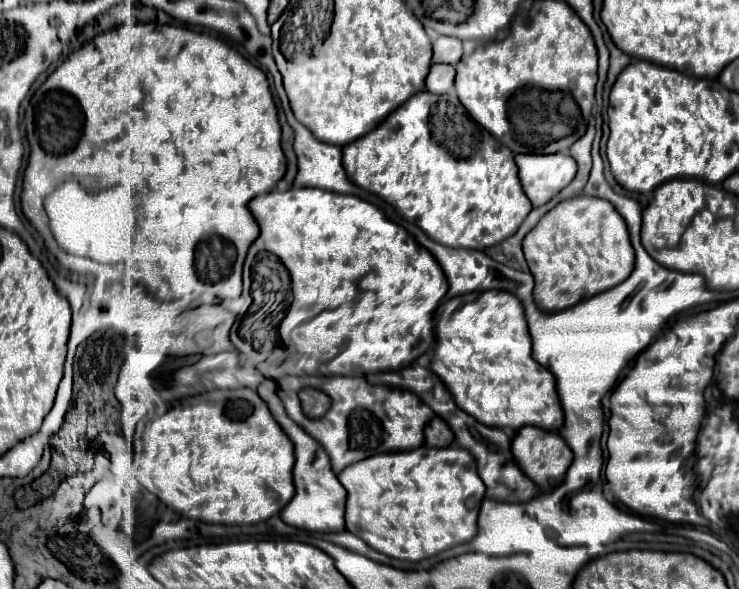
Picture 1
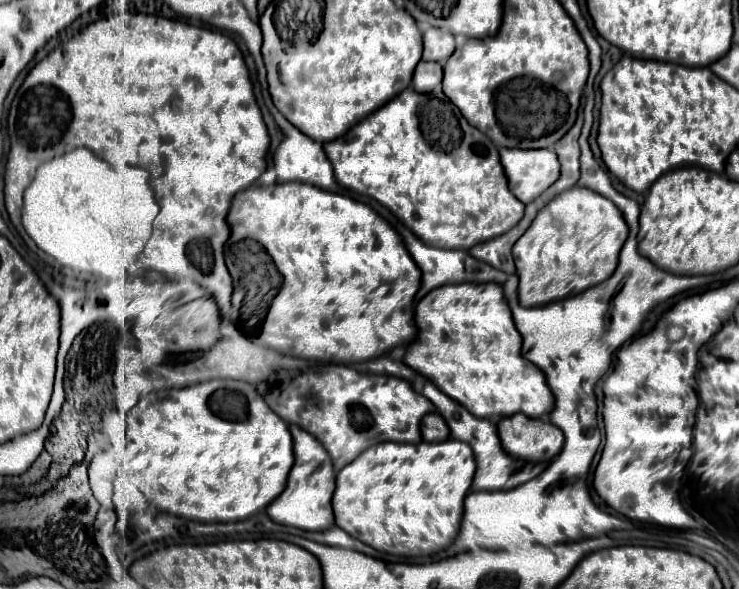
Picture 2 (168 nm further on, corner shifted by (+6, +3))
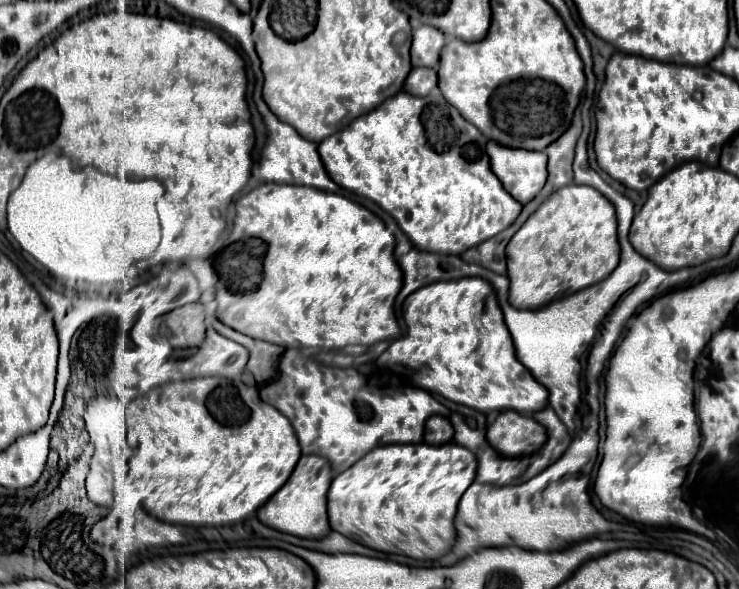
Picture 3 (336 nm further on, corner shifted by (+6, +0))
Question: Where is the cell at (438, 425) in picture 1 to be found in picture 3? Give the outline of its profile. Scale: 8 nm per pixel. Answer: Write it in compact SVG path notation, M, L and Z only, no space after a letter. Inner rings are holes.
M434 415L426 421L426 431L424 431L424 441L430 445L442 445L452 441L452 425L446 417Z

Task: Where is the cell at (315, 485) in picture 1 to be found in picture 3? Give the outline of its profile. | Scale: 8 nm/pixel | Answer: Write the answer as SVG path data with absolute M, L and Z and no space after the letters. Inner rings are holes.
M302 455L294 473L286 481L286 485L268 499L262 509L258 509L258 519L282 533L290 533L296 537L308 537L308 539L322 539L330 533L328 513L326 513L326 495L332 483L332 471L328 459L320 455Z

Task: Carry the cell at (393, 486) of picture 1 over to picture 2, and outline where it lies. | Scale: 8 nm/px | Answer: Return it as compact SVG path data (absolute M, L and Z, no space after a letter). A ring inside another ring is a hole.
M446 440L440 444L396 444L384 442L364 450L354 462L344 466L336 476L336 490L332 496L334 522L352 538L386 550L390 554L434 554L454 542L460 530L464 512L464 498L470 490L476 472L472 448L466 442Z

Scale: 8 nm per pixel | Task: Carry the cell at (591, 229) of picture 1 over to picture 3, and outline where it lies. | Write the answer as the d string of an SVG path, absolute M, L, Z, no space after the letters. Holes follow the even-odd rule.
M566 185L552 193L508 243L510 305L538 309L556 297L594 285L616 269L618 255L614 205L592 187Z

